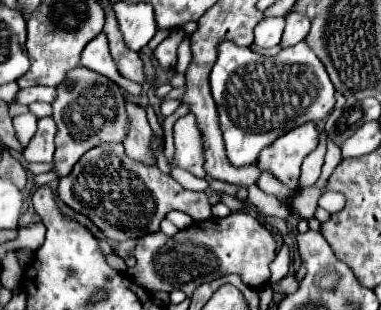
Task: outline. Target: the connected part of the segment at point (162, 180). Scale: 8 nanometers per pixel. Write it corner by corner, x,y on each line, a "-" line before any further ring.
98,144
74,164
66,178
60,178
56,188
58,198
72,210
88,216
104,234
116,242
140,238
160,230
160,220
170,210
180,210
192,216
194,222
210,220
210,202
204,192
182,188
174,178
164,174
158,164
138,164
126,156
122,144

